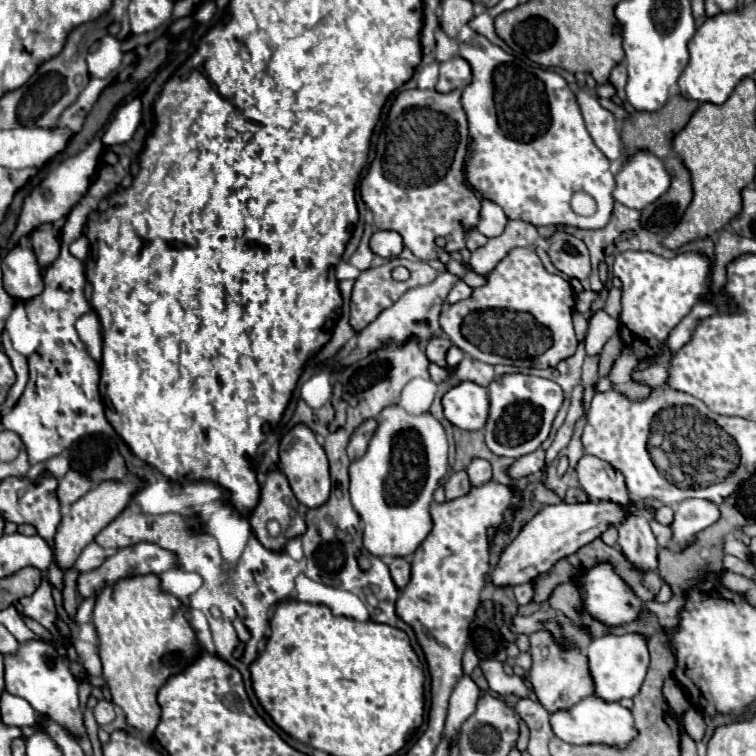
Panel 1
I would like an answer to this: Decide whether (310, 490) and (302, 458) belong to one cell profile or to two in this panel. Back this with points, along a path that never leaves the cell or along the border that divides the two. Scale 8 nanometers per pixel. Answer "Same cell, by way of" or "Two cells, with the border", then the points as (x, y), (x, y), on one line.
Same cell, by way of (308, 474)

